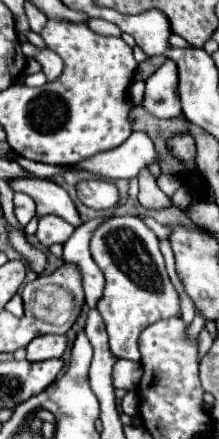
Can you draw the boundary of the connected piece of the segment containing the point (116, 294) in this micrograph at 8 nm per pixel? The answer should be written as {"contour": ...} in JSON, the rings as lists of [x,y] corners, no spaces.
{"contour":[[[111,217],[93,231],[89,247],[95,263],[105,275],[105,289],[97,309],[109,333],[111,353],[117,359],[139,361],[137,339],[141,331],[159,319],[181,315],[179,295],[165,271],[159,239],[139,217]]]}

